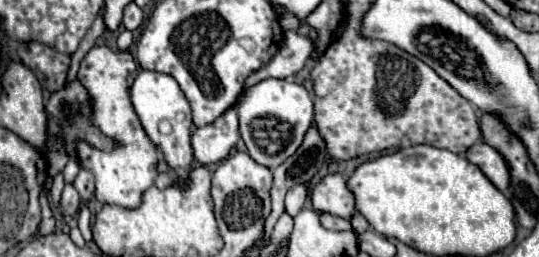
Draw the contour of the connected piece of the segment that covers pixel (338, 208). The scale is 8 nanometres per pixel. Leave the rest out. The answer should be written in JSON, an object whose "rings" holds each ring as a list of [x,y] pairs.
{"rings":[[[338,173],[320,179],[318,185],[310,189],[310,195],[312,195],[312,207],[320,213],[338,215],[344,219],[350,219],[356,213],[354,195],[346,187],[346,177]]]}

